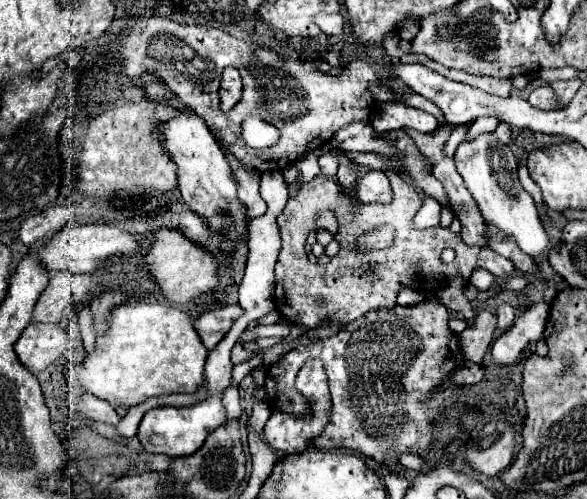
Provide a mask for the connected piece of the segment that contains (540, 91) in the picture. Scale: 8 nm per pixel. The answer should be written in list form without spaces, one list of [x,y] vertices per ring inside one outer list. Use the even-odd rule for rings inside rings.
[[[540,85],[538,89],[534,89],[530,93],[528,101],[530,101],[530,105],[544,109],[544,111],[550,111],[556,107],[556,95],[554,95],[554,89],[550,85]]]

